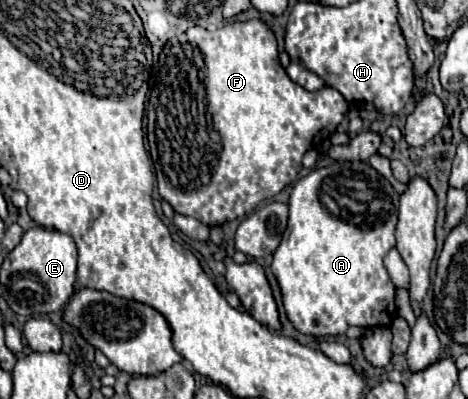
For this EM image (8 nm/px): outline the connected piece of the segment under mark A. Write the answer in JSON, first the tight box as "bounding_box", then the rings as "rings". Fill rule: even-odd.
{"bounding_box":[272,162,398,336],"rings":[[[336,162],[300,178],[292,188],[288,206],[288,228],[274,252],[272,272],[280,284],[284,308],[294,328],[312,336],[336,336],[346,334],[348,326],[388,326],[396,312],[396,286],[382,260],[396,246],[394,226],[398,220],[398,192],[390,182],[366,162]]]}

